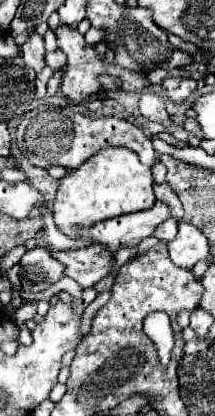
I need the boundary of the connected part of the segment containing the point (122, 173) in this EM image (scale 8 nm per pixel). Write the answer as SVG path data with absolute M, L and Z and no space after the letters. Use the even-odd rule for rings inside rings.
M104 149L104 153L96 153L92 161L86 161L62 179L52 213L59 229L67 236L77 238L80 228L92 227L94 223L116 215L146 211L154 203L152 171L138 161L136 153L130 149Z

